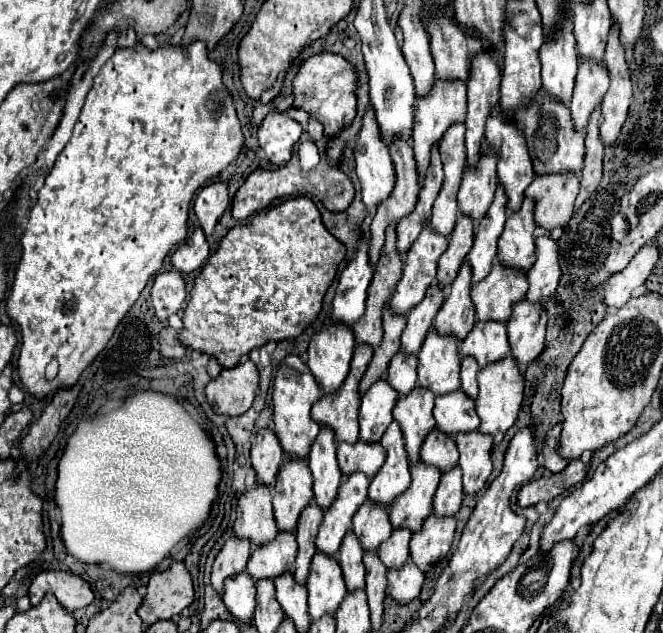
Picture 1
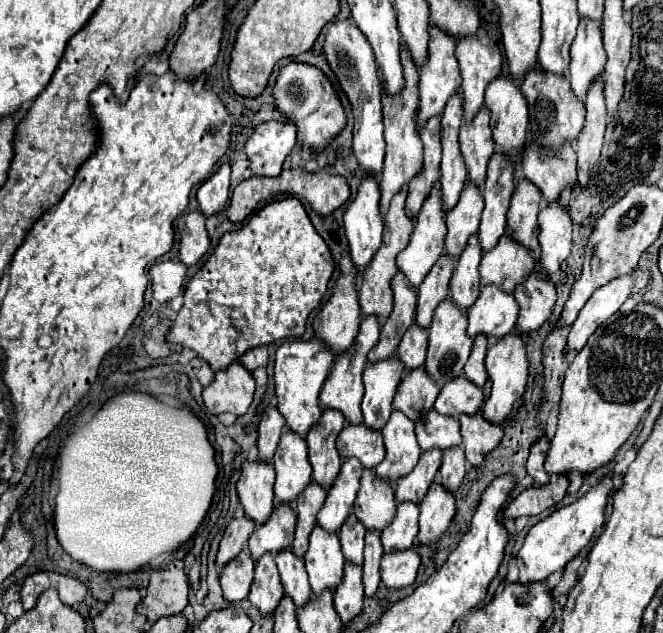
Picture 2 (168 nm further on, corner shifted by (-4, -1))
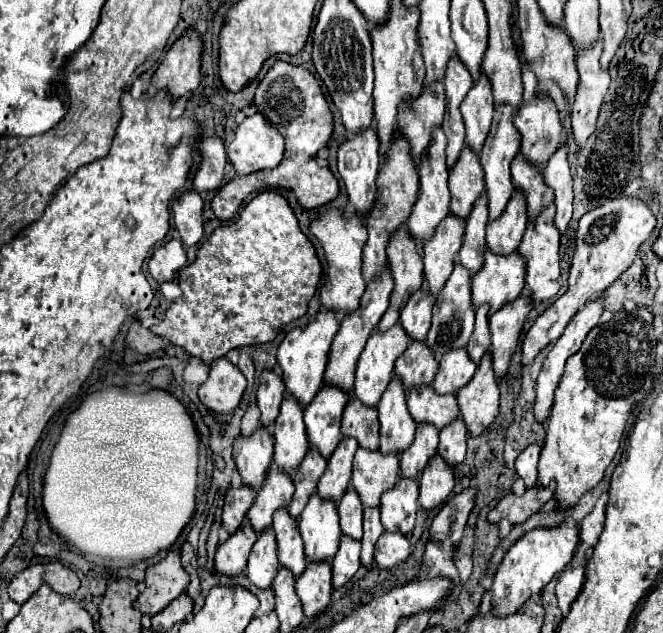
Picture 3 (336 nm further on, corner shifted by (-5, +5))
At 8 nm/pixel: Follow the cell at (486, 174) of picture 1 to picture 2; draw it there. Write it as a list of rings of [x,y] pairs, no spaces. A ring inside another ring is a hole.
[[[480,107],[478,117],[470,123],[462,125],[460,131],[460,149],[466,161],[468,177],[476,185],[486,179],[486,165],[494,153],[494,139],[490,131],[490,111],[488,107]]]

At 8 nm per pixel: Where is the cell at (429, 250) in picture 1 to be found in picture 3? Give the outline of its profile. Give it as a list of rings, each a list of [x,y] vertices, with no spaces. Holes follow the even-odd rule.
[[[435,129],[435,141],[431,143],[431,149],[427,149],[427,153],[423,155],[423,161],[421,161],[421,167],[419,167],[419,187],[421,187],[421,191],[419,191],[419,199],[415,203],[415,209],[413,209],[411,217],[407,219],[407,231],[419,243],[429,241],[435,235],[437,225],[449,213],[449,187],[447,187],[449,169],[445,165],[445,145],[447,145],[447,139],[445,139],[443,131]]]

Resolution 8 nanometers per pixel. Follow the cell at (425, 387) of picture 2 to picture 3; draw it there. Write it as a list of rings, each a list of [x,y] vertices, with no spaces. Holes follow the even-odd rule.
[[[411,343],[403,357],[395,363],[395,377],[403,383],[405,391],[411,391],[413,387],[421,385],[431,385],[435,375],[437,375],[439,363],[431,349],[427,345],[415,345]]]

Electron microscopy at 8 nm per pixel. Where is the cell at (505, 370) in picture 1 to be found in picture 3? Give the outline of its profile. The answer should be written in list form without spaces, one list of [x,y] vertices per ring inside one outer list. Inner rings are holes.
[[[521,295],[519,301],[513,301],[507,305],[507,309],[499,309],[499,313],[493,313],[489,317],[489,329],[491,329],[491,343],[493,343],[493,369],[495,377],[501,381],[509,373],[511,355],[515,353],[521,337],[523,323],[531,311],[531,299],[527,295]]]

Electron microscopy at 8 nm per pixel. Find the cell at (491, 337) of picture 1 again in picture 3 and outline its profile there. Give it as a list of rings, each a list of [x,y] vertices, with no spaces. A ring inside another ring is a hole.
[[[487,251],[483,269],[473,277],[473,305],[475,309],[489,305],[489,313],[495,313],[507,303],[515,301],[523,289],[523,257],[519,257],[519,253],[499,257]]]

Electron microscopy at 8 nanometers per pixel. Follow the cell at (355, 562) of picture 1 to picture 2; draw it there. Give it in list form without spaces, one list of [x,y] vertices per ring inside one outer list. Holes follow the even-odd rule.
[[[350,513],[346,523],[340,527],[338,537],[342,543],[342,553],[348,561],[362,565],[362,551],[364,551],[364,533],[366,529],[362,527],[362,523],[358,523],[356,515]]]

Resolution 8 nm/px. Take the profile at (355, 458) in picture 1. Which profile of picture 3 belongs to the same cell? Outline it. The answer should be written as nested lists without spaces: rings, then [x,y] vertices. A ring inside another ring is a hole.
[[[351,397],[347,409],[343,411],[341,435],[353,437],[363,449],[379,449],[379,419],[373,407],[365,407],[359,399]]]

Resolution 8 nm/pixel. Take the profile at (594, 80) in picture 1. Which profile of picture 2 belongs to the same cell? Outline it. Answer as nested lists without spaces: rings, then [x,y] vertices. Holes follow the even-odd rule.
[[[580,19],[578,33],[570,47],[570,83],[578,97],[584,97],[592,79],[604,73],[606,53],[602,47],[600,23]]]

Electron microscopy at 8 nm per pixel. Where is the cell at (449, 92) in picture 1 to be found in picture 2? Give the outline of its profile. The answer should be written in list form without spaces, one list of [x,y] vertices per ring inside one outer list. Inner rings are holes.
[[[430,27],[430,43],[428,43],[428,61],[422,63],[420,67],[420,111],[418,111],[418,121],[420,125],[426,123],[432,115],[440,115],[446,101],[460,91],[462,77],[460,77],[460,67],[454,57],[454,47],[456,39],[450,39],[450,35],[442,35],[438,27]]]

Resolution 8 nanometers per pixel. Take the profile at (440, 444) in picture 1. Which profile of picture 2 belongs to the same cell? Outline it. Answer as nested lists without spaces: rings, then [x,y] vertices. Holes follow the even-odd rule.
[[[434,409],[432,413],[426,413],[422,419],[418,419],[416,437],[418,437],[418,445],[422,447],[422,451],[428,451],[432,447],[438,447],[444,451],[448,447],[462,443],[458,419],[438,415]]]

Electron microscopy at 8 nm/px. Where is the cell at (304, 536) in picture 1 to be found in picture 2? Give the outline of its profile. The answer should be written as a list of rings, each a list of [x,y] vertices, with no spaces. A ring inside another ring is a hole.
[[[314,481],[296,499],[298,519],[296,519],[296,533],[294,533],[292,551],[298,557],[304,557],[304,553],[308,549],[308,535],[316,525],[316,515],[322,507],[324,499],[326,499],[326,489],[318,487],[318,483],[314,483]]]

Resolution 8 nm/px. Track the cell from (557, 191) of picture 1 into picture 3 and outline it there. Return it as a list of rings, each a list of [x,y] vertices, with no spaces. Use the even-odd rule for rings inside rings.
[[[535,93],[533,103],[519,107],[513,125],[523,137],[523,157],[539,169],[547,165],[551,153],[555,153],[563,143],[563,125],[559,111],[553,99],[543,97],[541,93]]]

